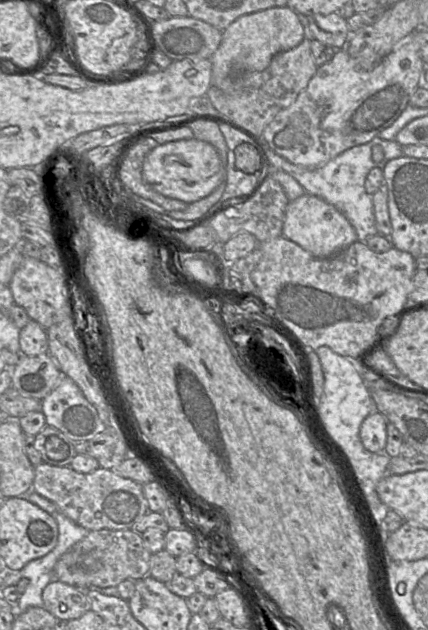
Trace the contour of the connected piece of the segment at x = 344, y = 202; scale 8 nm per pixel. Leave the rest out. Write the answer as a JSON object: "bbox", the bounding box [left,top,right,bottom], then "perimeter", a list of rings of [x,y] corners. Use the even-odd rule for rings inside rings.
{"bbox":[254,136,403,242],"perimeter":[[[378,136],[371,141],[351,147],[326,164],[317,168],[306,168],[295,165],[273,152],[263,137],[254,138],[268,159],[268,166],[272,170],[282,170],[293,177],[311,195],[317,196],[338,209],[354,227],[357,239],[364,242],[369,237],[378,234],[373,210],[372,195],[365,190],[365,180],[373,168],[384,169],[386,163],[403,156],[402,146],[395,140],[383,140]],[[379,145],[383,148],[384,158],[380,162],[372,160],[372,148]]]}

